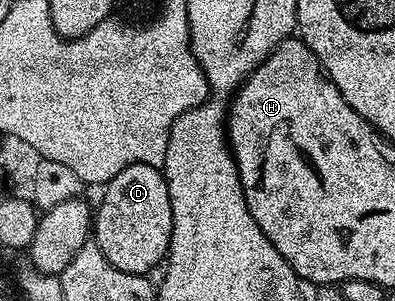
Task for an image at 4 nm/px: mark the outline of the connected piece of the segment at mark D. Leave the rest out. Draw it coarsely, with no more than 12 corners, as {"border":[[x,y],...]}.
{"border":[[134,163],[102,188],[93,243],[147,275],[171,245],[162,170]]}

